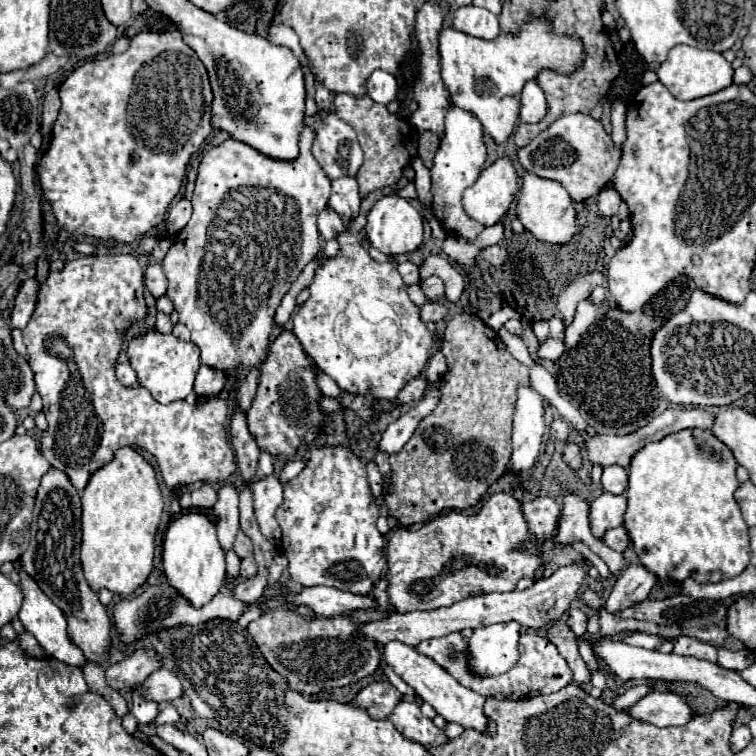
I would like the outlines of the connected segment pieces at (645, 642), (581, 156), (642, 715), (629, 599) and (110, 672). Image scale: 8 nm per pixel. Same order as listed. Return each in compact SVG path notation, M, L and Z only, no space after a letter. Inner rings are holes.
M631 633L631 635L623 637L623 641L627 641L629 645L635 645L635 647L655 649L655 651L663 645L663 637L659 637L659 635L645 635L645 633Z
M585 113L561 115L545 131L541 131L529 145L519 147L519 163L525 171L531 171L545 179L561 179L573 201L585 201L597 195L615 173L619 165L621 149L613 143L603 125Z
M651 691L641 697L633 707L627 709L627 715L639 723L651 723L657 727L683 725L691 719L691 709L683 697L669 691Z
M631 563L629 567L625 567L605 603L607 611L621 611L627 609L633 603L645 601L649 591L655 587L657 577L645 569L639 563Z
M135 651L125 661L119 661L107 667L105 679L111 689L123 691L123 689L131 689L133 685L141 683L143 679L147 679L147 675L151 675L151 671L159 667L161 663L159 659L155 659L155 655L151 655L151 651Z

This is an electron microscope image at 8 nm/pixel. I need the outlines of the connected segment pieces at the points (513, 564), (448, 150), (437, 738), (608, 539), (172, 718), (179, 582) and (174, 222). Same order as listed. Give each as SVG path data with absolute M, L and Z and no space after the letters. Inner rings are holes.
M509 493L491 495L477 515L465 515L461 511L451 511L443 517L435 517L433 521L425 523L417 531L395 529L387 543L387 561L389 561L387 593L389 593L391 607L397 613L429 611L429 609L453 605L471 595L485 595L493 591L497 593L513 591L517 581L523 577L533 577L533 579L543 577L539 551L525 551L525 553L515 551L515 547L523 539L531 539L531 535L527 535L527 521L523 519L521 503Z
M451 105L445 115L445 133L443 133L443 139L435 153L433 167L431 167L431 191L433 191L431 207L433 207L435 217L447 229L449 235L473 239L485 229L481 223L467 219L463 205L461 205L461 193L475 183L475 179L479 177L479 173L483 169L485 157L487 157L487 147L483 141L481 121L475 115Z
M409 701L397 703L387 719L395 725L395 729L403 737L411 741L417 741L417 743L445 743L447 741L443 731L437 729L431 719L425 719L415 703L409 703Z
M617 527L617 529L613 529L613 531L607 531L607 535L605 535L605 539L603 539L605 543L607 543L607 547L611 547L611 549L615 549L615 551L625 551L627 549L627 545L629 545L629 537L627 537L627 531L625 531L625 527Z
M165 705L161 707L161 711L157 713L157 717L153 719L153 725L163 725L163 723L177 723L179 721L179 713L173 705Z
M181 513L171 521L163 541L163 571L171 587L175 587L195 609L209 603L225 583L225 551L221 549L215 525L203 513Z
M179 199L171 209L169 209L169 215L167 215L167 233L169 235L177 235L191 219L191 201L187 199Z

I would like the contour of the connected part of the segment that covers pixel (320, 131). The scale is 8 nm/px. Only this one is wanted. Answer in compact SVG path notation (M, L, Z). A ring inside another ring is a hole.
M329 111L325 117L307 117L305 123L315 133L311 153L325 169L329 179L355 175L363 163L363 151L355 131L343 119L339 119L335 111Z

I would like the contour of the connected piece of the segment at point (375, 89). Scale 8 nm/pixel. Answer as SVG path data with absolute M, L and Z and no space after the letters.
M373 71L371 77L367 79L367 95L377 101L377 103L391 103L398 94L398 84L387 71Z

